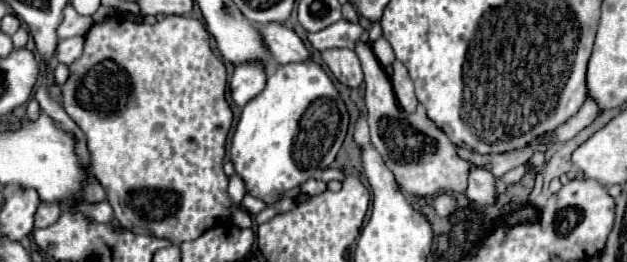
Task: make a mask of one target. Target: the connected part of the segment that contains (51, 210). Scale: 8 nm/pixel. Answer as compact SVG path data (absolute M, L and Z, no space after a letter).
M44 202L38 206L36 210L36 222L34 222L34 228L46 228L50 224L54 224L60 216L60 206L56 206L56 202Z

